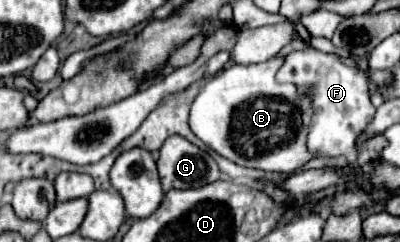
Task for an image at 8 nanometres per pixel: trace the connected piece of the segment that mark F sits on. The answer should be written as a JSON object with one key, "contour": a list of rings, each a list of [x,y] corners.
{"contour":[[[315,48],[303,52],[291,52],[287,62],[281,66],[277,74],[279,82],[293,82],[303,92],[311,86],[313,102],[319,108],[315,114],[315,122],[307,140],[307,146],[317,156],[349,156],[355,152],[355,138],[363,126],[373,118],[375,108],[369,100],[369,84],[365,72],[357,68],[349,68],[339,62],[337,54],[325,54]]]}

